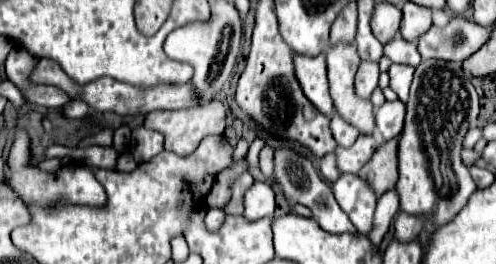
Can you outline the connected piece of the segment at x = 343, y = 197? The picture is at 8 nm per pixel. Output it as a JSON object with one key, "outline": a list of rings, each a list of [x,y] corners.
{"outline":[[[342,173],[336,183],[332,183],[332,191],[342,211],[350,217],[356,229],[362,235],[368,235],[374,229],[374,209],[376,209],[376,193],[362,177],[354,173]]]}

